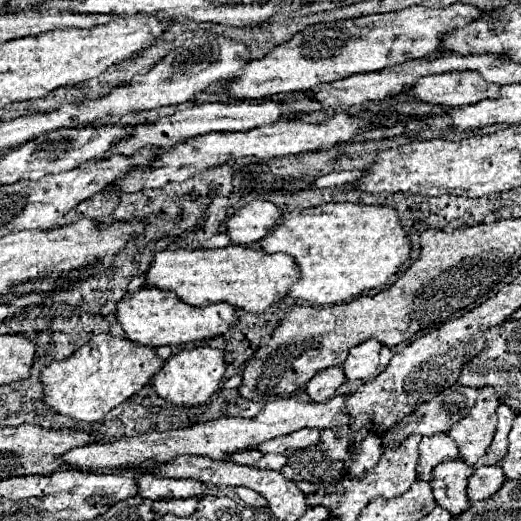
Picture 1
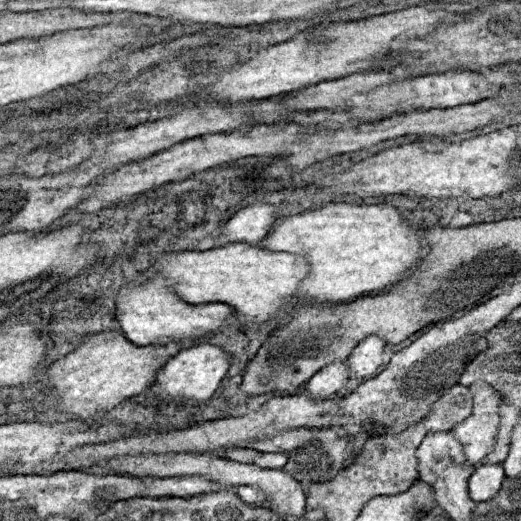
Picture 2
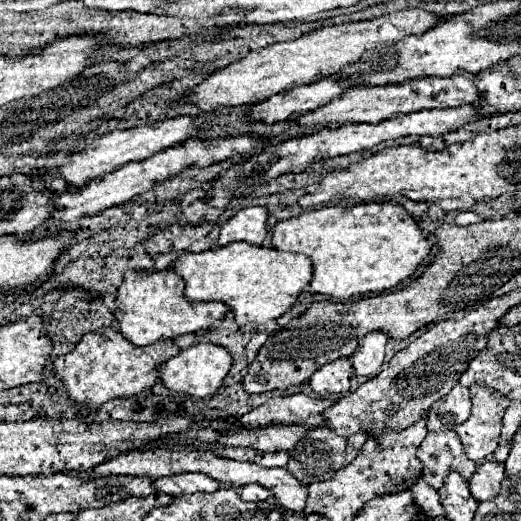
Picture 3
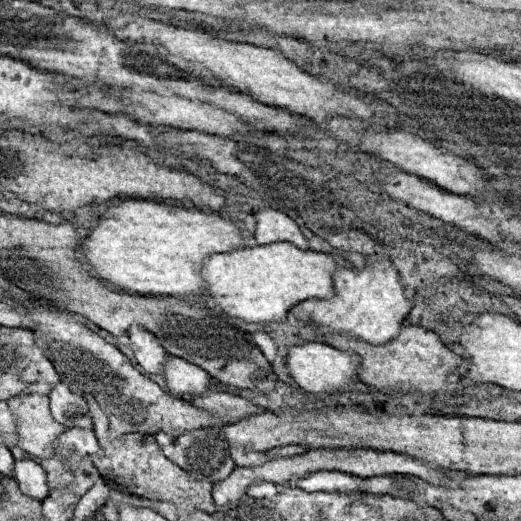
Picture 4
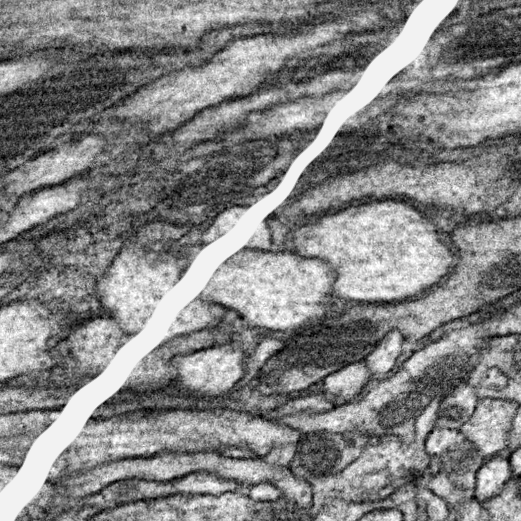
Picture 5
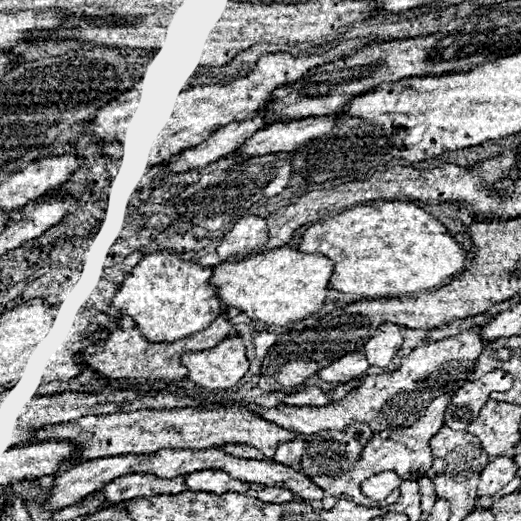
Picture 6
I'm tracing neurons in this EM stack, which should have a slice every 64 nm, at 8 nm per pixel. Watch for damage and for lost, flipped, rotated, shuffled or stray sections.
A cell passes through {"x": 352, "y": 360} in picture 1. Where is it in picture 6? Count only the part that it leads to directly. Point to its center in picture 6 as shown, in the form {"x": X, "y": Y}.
{"x": 378, "y": 349}

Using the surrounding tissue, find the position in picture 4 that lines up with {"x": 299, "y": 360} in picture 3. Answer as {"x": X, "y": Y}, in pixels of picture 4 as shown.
{"x": 221, "y": 360}

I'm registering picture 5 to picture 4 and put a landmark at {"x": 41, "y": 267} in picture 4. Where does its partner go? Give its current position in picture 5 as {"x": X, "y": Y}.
{"x": 486, "y": 273}

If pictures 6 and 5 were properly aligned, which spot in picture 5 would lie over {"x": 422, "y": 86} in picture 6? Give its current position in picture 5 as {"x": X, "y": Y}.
{"x": 422, "y": 89}

